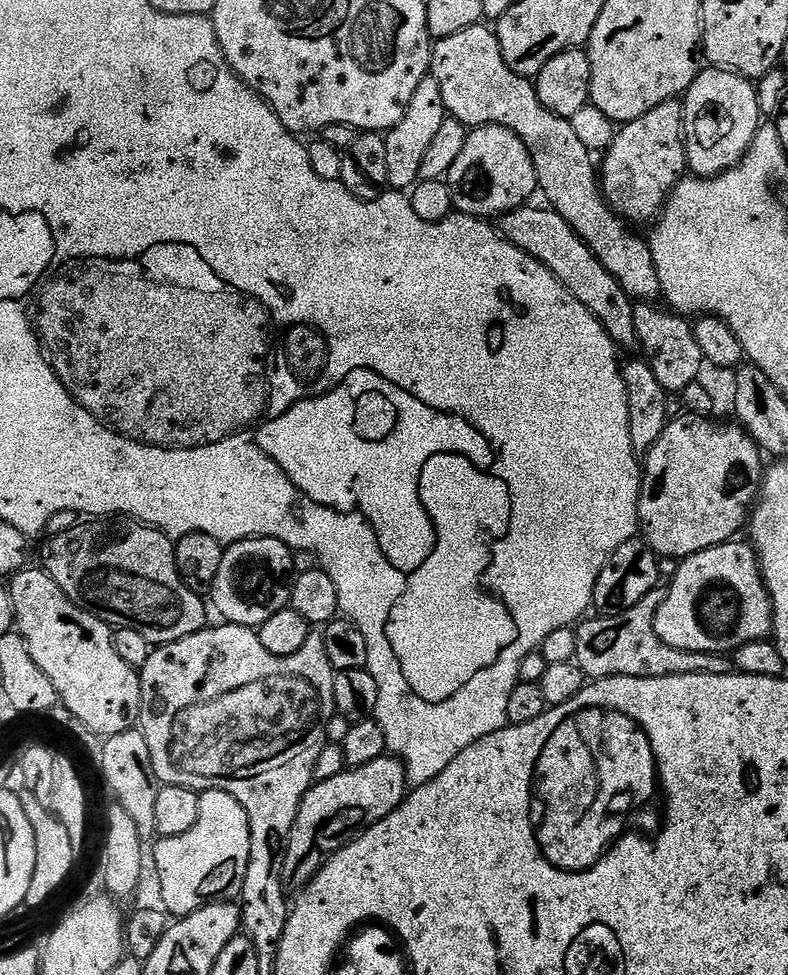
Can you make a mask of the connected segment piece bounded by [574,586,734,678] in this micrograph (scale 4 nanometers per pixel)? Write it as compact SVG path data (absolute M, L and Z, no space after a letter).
M657 586L642 602L616 616L585 619L576 628L575 664L588 678L633 676L634 678L666 678L674 674L730 674L734 665L727 655L711 652L683 652L666 646L658 638L656 615L664 601L665 589Z

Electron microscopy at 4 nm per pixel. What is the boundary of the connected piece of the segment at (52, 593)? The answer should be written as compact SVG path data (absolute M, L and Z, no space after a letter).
M32 567L21 568L10 580L12 605L16 615L15 631L19 632L22 638L26 638L26 646L30 646L34 662L38 662L38 667L46 673L46 678L54 682L54 690L58 690L60 695L60 704L64 705L74 718L80 719L96 737L107 738L122 734L137 723L140 715L139 671L122 662L118 650L114 650L113 629L106 622L66 598L58 582L54 582L54 578L50 578L50 574L44 571L43 567Z

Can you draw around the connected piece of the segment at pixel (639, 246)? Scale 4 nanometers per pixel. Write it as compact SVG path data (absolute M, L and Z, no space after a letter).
M483 23L475 24L470 26L466 30L462 30L458 34L450 34L449 36L439 37L433 43L432 46L432 66L430 69L430 75L434 78L438 78L438 86L442 90L442 102L446 102L446 110L448 111L449 117L458 122L462 122L469 129L481 128L487 124L497 124L502 126L506 130L510 130L520 141L526 146L526 150L530 154L530 158L534 162L534 170L536 171L536 183L538 185L539 191L544 192L547 207L551 208L553 212L558 213L562 218L566 218L566 222L570 222L570 226L575 232L579 234L582 238L582 242L586 242L586 246L590 246L590 250L598 258L598 262L602 262L602 266L606 266L606 270L610 270L610 274L614 274L614 278L618 278L618 282L622 286L622 290L626 290L626 294L631 298L635 298L640 302L652 302L655 301L657 297L661 295L660 291L660 279L658 278L658 270L654 266L654 258L652 257L652 247L649 246L647 239L642 235L635 236L631 232L633 229L629 227L627 223L621 217L617 216L613 212L611 206L608 204L607 200L604 199L604 194L600 186L598 179L598 168L592 165L593 153L586 146L582 146L581 140L578 139L578 133L574 131L574 126L572 125L571 119L567 116L559 116L554 114L550 110L546 110L546 106L542 106L542 102L538 98L536 93L535 83L529 77L519 76L514 74L514 70L510 70L510 66L506 66L506 58L502 58L502 46L498 42L495 31L491 27L485 26Z

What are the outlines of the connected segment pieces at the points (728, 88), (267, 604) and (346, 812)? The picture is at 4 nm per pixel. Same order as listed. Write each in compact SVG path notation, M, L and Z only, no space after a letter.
M708 66L697 71L692 85L682 97L684 106L684 149L688 155L688 168L691 175L696 178L721 176L730 170L746 153L748 147L754 142L756 131L762 123L760 111L760 93L757 85L747 76L740 76L737 72L729 72L726 68Z
M265 536L227 545L210 593L213 606L224 615L221 617L227 623L259 630L278 610L289 607L294 579L292 554L291 548Z
M391 754L374 758L374 762L366 762L366 766L348 768L342 774L334 774L334 778L313 783L312 789L302 798L294 830L288 839L282 882L289 889L304 888L333 852L342 850L349 840L382 822L382 818L389 816L409 791L404 763Z

